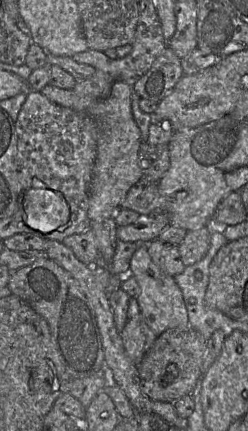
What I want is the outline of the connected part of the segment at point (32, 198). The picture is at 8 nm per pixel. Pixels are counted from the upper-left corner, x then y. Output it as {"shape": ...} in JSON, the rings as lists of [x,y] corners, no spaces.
{"shape":[[[31,188],[21,199],[25,223],[34,230],[50,233],[65,226],[70,219],[70,208],[61,193],[47,188]]]}

